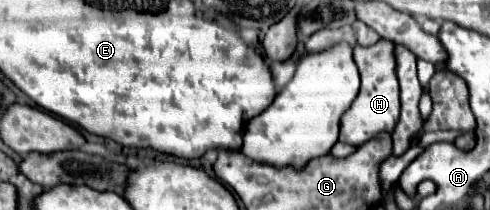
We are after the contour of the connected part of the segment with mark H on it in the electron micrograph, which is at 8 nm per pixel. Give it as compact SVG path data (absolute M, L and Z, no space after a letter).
M380 39L370 47L356 45L354 47L354 63L358 65L362 85L360 93L350 105L350 109L340 119L340 141L360 145L370 141L380 133L392 133L398 117L400 117L400 87L396 79L396 57L394 57L394 43Z

